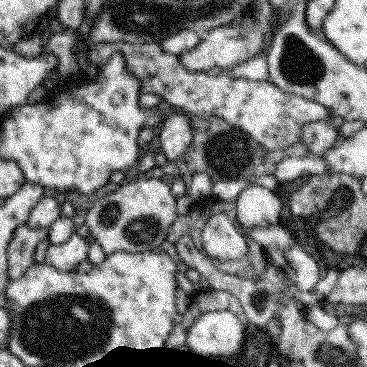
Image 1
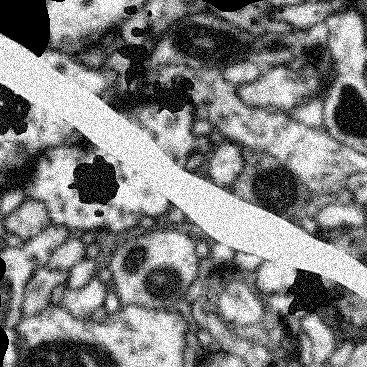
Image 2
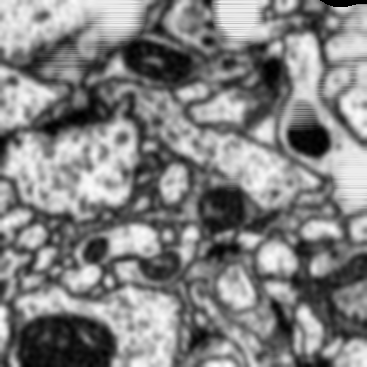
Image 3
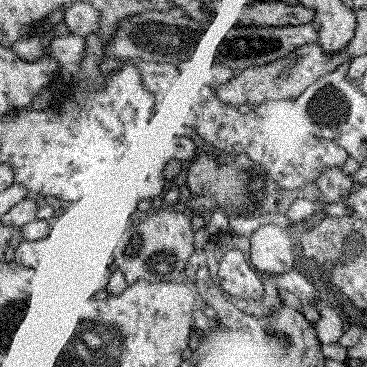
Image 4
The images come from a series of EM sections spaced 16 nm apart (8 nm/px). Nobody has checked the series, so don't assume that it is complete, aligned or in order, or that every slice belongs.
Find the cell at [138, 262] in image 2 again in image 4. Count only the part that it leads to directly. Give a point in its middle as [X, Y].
[158, 249]

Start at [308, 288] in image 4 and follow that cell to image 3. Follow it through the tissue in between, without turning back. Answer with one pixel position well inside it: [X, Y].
[283, 292]

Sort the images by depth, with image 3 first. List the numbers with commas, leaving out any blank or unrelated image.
3, 2, 1, 4

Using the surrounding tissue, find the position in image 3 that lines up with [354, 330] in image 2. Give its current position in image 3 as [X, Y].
[346, 324]

